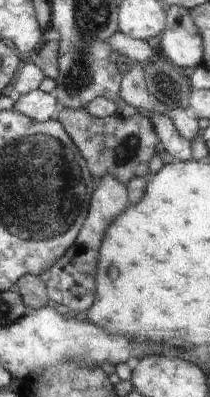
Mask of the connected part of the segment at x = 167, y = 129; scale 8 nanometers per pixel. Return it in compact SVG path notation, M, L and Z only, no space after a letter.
M150 111L148 117L156 122L156 132L160 135L161 144L174 160L186 161L193 158L190 141L180 136L174 122L166 116L166 113Z

